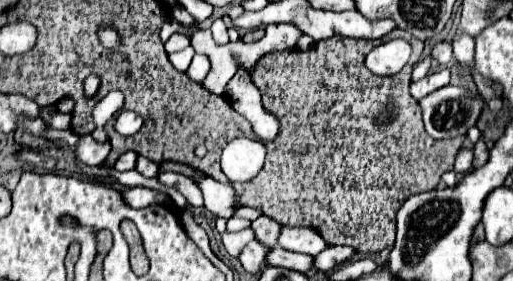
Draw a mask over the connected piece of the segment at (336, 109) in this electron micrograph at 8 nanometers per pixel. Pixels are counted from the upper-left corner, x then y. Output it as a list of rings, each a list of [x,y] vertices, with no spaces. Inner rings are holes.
[[[394,29],[390,31],[390,37],[382,39],[334,37],[318,41],[310,51],[286,49],[260,57],[250,77],[262,93],[262,105],[280,117],[280,135],[274,141],[264,141],[268,149],[264,169],[248,183],[232,183],[236,201],[244,207],[260,207],[266,217],[284,227],[316,229],[328,245],[348,245],[358,253],[380,253],[382,249],[392,247],[396,237],[396,211],[410,195],[432,191],[438,185],[442,173],[452,169],[454,155],[466,139],[466,135],[460,135],[436,141],[426,135],[420,105],[408,91],[412,67],[422,57],[422,49],[424,43],[420,39],[412,37],[408,31]],[[396,37],[406,39],[412,45],[410,61],[400,73],[390,77],[370,73],[364,67],[366,53]],[[388,101],[400,103],[400,131],[388,131],[386,125],[376,125],[378,109],[384,109]]]

